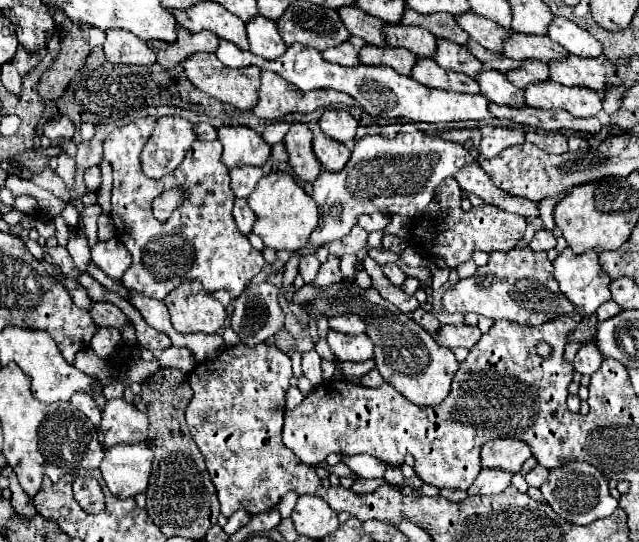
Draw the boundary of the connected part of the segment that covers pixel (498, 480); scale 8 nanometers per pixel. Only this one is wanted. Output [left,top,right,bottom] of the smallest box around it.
[467,469,513,495]

